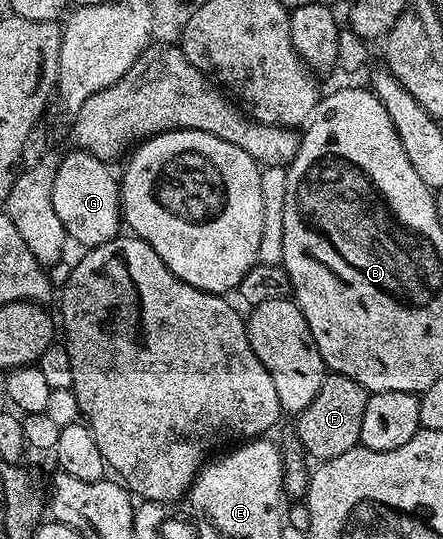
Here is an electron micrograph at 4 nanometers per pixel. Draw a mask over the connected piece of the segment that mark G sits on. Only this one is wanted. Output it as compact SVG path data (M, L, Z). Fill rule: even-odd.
M70 151L58 165L53 187L53 209L65 226L67 238L73 244L81 243L81 248L91 249L121 234L120 184L117 172L112 172L107 162L88 151Z

